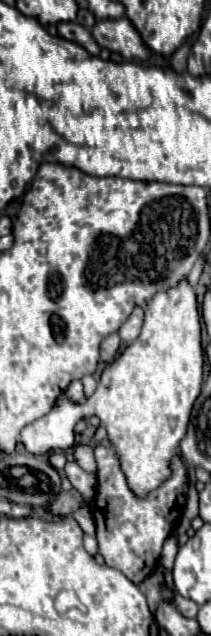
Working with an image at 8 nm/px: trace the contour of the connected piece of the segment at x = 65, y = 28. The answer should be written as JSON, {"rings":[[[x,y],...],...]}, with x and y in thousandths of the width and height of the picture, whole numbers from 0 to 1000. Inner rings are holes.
{"rings":[[[275,36],[275,52],[284,52],[284,58],[303,58],[303,61],[322,61],[322,64],[341,64],[341,68],[389,71],[427,86],[464,86],[464,83],[474,83],[474,74],[464,74],[464,68],[436,61],[427,49],[398,46],[398,42],[370,39],[370,36]]]}

